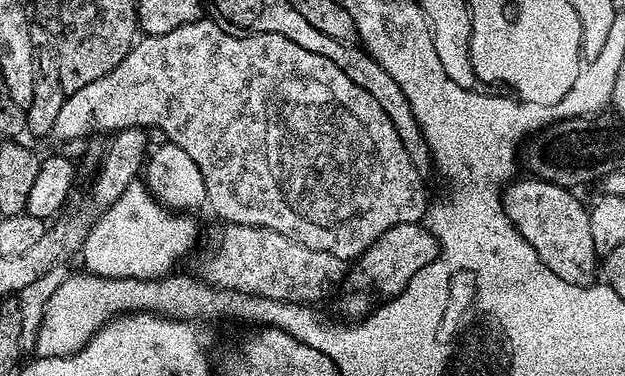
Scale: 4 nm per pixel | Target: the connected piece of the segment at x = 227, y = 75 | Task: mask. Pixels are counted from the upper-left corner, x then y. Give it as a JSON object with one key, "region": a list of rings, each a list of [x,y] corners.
{"region":[[[204,17],[181,25],[170,33],[160,35],[143,35],[131,48],[131,52],[101,81],[93,81],[85,85],[85,89],[77,89],[77,93],[66,96],[61,105],[61,113],[53,125],[51,135],[59,139],[83,139],[94,136],[94,131],[109,133],[124,131],[130,127],[160,127],[162,138],[173,145],[179,145],[189,153],[204,178],[206,206],[211,207],[213,214],[223,223],[236,223],[250,227],[273,229],[273,233],[282,233],[284,237],[293,237],[293,241],[301,241],[301,245],[309,245],[309,249],[321,249],[321,253],[333,253],[333,257],[344,261],[354,261],[381,237],[393,225],[420,222],[426,216],[429,206],[427,191],[423,188],[424,176],[409,161],[409,153],[405,153],[405,145],[401,145],[401,137],[397,137],[397,129],[389,117],[385,117],[385,109],[365,93],[358,85],[353,85],[333,61],[321,57],[318,53],[309,53],[309,49],[301,49],[301,45],[293,45],[289,37],[281,37],[277,33],[261,33],[237,37],[225,33],[225,29],[217,26],[210,17]]]}

